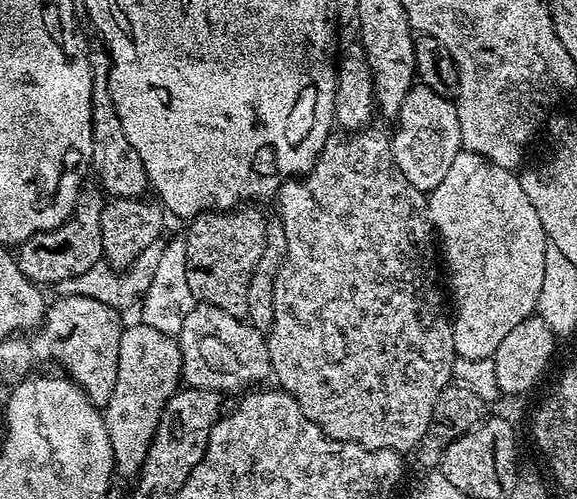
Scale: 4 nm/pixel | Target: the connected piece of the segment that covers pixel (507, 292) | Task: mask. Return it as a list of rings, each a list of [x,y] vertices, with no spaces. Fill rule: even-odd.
[[[469,152],[458,154],[456,160],[452,160],[452,165],[448,167],[444,180],[440,180],[440,184],[436,184],[436,188],[429,191],[426,212],[433,233],[440,243],[441,257],[442,254],[446,257],[446,270],[450,273],[450,286],[448,282],[448,290],[449,293],[450,290],[454,293],[452,321],[454,324],[455,355],[459,358],[467,358],[468,360],[493,358],[496,348],[500,348],[500,340],[504,340],[504,336],[508,336],[508,332],[512,332],[512,328],[516,328],[516,324],[520,324],[526,318],[531,317],[537,308],[537,297],[540,296],[540,287],[544,284],[544,252],[548,245],[546,233],[540,224],[540,216],[536,216],[536,208],[532,208],[532,200],[528,200],[528,196],[522,187],[522,179],[515,171],[500,168],[488,161],[484,156]]]

